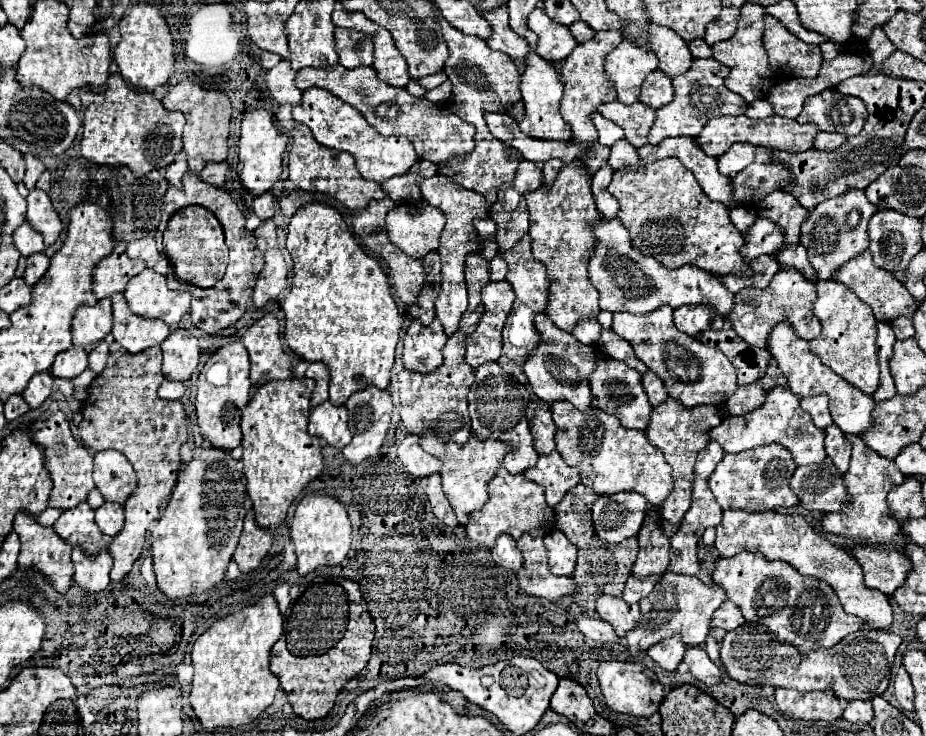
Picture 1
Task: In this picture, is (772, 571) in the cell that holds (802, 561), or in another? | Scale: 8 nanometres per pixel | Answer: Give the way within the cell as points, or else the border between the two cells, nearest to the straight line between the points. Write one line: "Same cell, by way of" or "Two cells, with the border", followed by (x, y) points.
Two cells, with the border (737, 554), (746, 551), (759, 553), (771, 561), (783, 560), (785, 563), (791, 564), (796, 568), (800, 574), (823, 580), (832, 588)

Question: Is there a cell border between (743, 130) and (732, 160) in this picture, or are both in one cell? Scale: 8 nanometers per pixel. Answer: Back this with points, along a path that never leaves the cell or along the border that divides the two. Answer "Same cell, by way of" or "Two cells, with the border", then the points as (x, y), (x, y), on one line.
Two cells, with the border (718, 158), (725, 154), (730, 149), (730, 146), (733, 146), (735, 143), (763, 146), (771, 148), (773, 151)

